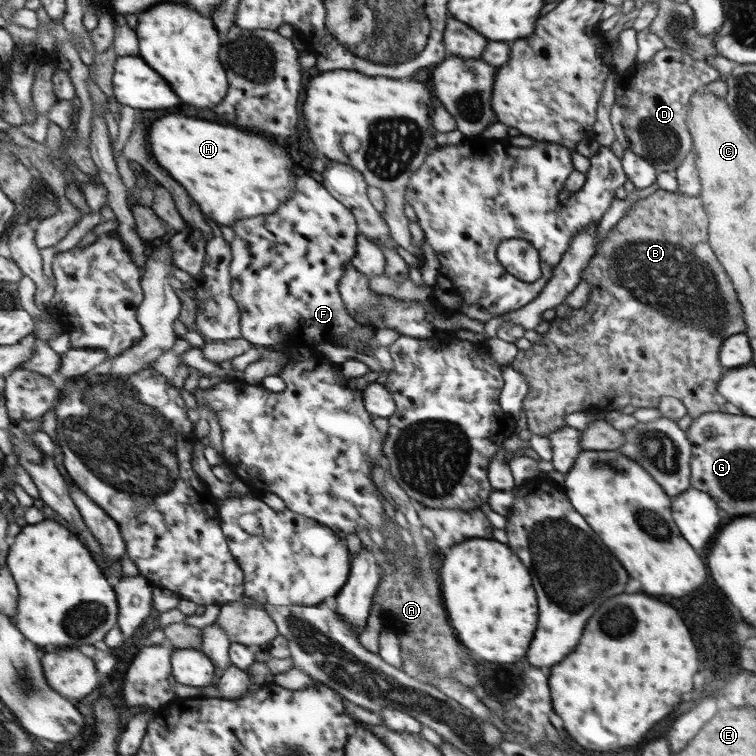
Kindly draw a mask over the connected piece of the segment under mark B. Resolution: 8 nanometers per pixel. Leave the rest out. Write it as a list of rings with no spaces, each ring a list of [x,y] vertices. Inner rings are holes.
[[[658,189],[648,198],[638,200],[631,207],[630,211],[621,219],[607,237],[601,242],[600,251],[593,256],[590,265],[584,270],[586,280],[590,286],[588,303],[579,309],[570,308],[569,315],[563,319],[557,315],[550,320],[548,332],[539,334],[538,342],[533,342],[530,348],[519,352],[514,360],[508,366],[519,372],[529,382],[530,390],[523,400],[522,409],[526,412],[527,428],[534,434],[547,436],[548,433],[566,427],[565,416],[578,412],[589,410],[613,411],[622,409],[624,406],[636,406],[640,408],[658,408],[662,396],[674,396],[679,398],[682,404],[687,408],[687,414],[693,419],[709,412],[725,411],[727,400],[721,395],[718,384],[724,376],[725,369],[721,366],[721,348],[729,336],[739,333],[745,333],[748,326],[745,324],[745,315],[742,305],[737,297],[733,282],[728,273],[717,260],[715,253],[709,245],[709,214],[705,209],[705,202],[702,202],[700,196],[686,197],[684,194],[666,192]],[[610,314],[616,314],[612,318],[620,318],[622,322],[630,324],[620,324],[622,326],[622,336],[616,340],[606,340],[606,335],[602,333],[600,338],[599,325],[605,318],[610,318]]]

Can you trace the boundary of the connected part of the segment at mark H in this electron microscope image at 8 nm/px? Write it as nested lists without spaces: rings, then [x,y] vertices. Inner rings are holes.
[[[168,113],[149,122],[147,140],[156,162],[196,200],[204,218],[214,224],[232,227],[238,220],[258,214],[273,215],[292,197],[292,158],[282,146],[272,146],[262,136],[242,132],[238,128],[220,126]]]

